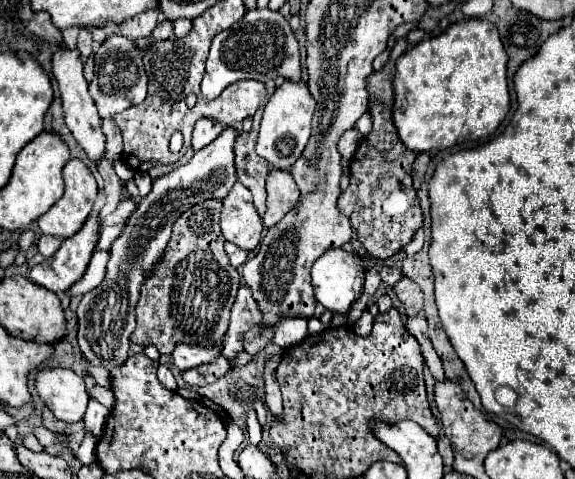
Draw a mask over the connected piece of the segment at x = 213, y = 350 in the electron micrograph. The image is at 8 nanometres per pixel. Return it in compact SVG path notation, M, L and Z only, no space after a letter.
M219 341L219 345L177 345L175 351L173 351L173 363L177 365L177 369L181 371L187 371L191 367L199 367L199 365L205 365L213 359L217 359L221 355L221 347L223 347L223 341Z

